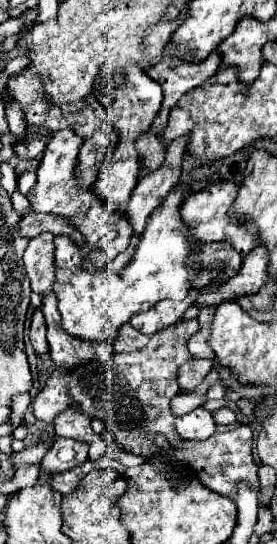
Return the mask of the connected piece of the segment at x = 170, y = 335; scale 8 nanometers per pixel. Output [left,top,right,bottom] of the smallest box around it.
[32,319,260,499]

